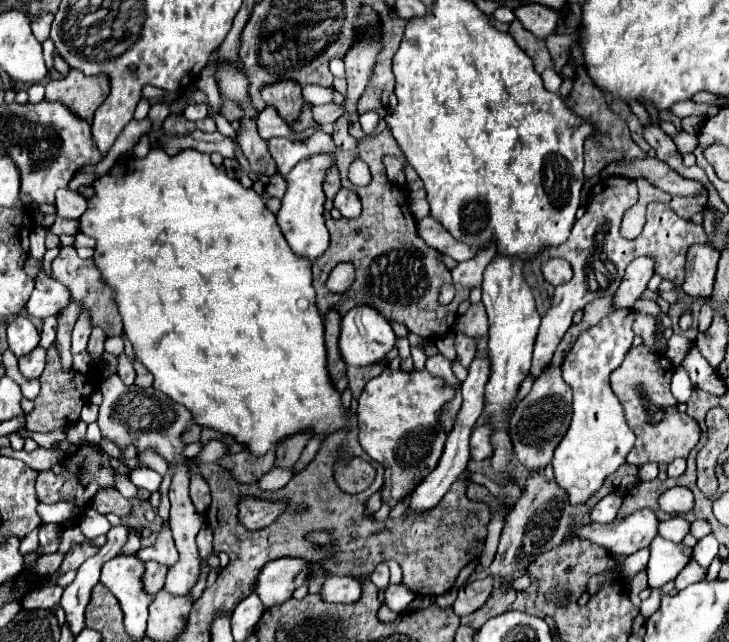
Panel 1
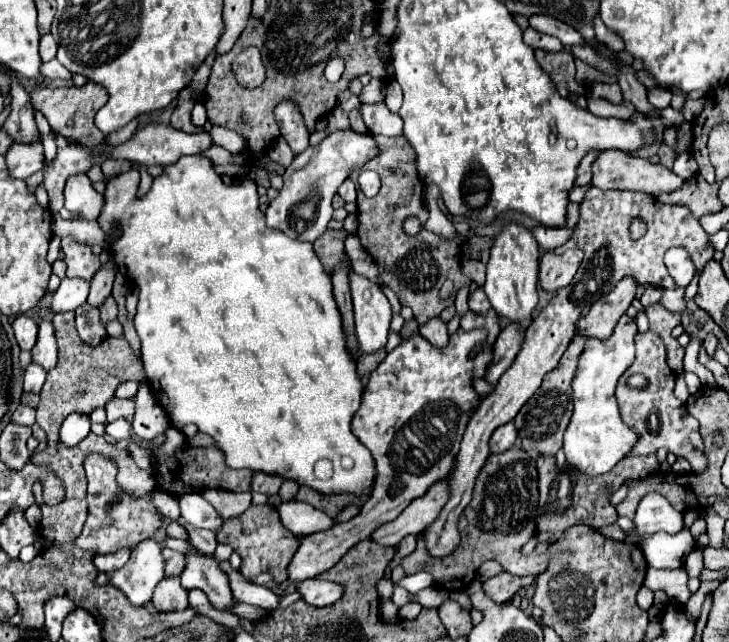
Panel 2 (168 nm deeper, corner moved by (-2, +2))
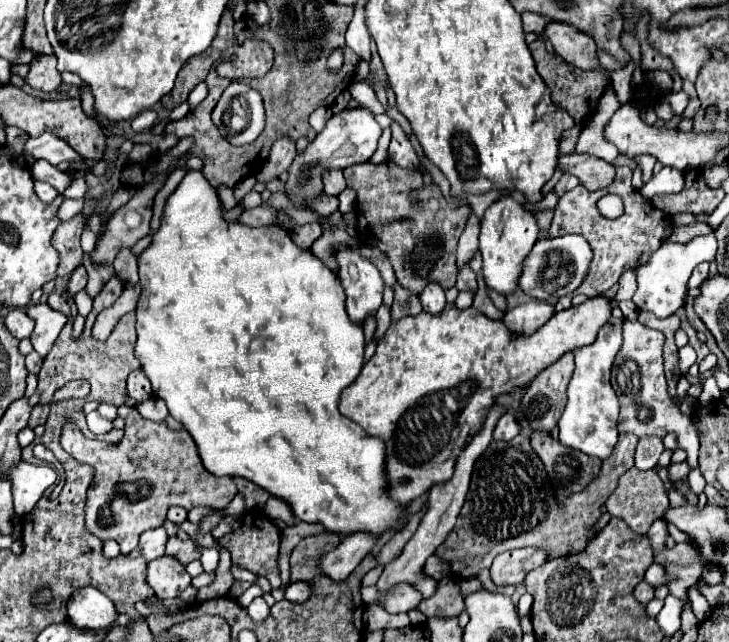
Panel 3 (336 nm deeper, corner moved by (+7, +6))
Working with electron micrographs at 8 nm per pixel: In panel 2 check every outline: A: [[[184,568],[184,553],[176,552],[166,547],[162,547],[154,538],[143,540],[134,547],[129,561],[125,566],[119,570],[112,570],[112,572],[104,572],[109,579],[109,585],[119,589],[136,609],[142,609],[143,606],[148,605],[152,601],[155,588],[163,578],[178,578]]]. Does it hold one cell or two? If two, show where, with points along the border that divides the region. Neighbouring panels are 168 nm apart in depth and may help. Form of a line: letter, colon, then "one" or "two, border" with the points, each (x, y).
A: two, border (162, 547), (163, 562), (164, 576)

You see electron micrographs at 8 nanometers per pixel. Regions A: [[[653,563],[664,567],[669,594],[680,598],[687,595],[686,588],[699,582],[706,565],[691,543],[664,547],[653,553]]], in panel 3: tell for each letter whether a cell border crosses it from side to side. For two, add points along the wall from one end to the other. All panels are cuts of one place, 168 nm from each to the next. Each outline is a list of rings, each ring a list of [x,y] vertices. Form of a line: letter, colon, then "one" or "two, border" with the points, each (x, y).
A: one

